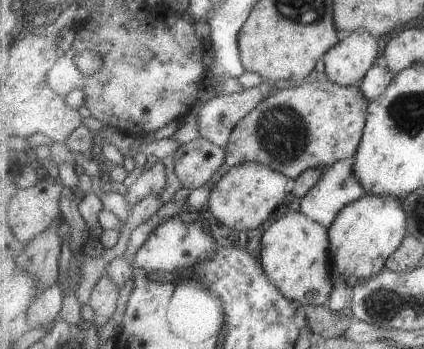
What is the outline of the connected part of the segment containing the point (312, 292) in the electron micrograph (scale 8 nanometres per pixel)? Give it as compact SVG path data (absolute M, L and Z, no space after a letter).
M301 210L290 212L267 230L262 237L264 268L288 299L300 306L326 306L334 293L334 265L330 228Z

